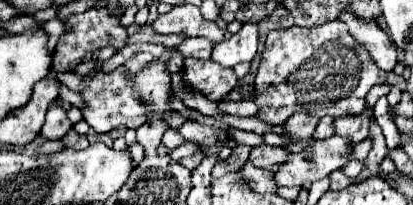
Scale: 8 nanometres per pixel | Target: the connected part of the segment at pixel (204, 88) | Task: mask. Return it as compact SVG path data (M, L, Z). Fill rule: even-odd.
M189 59L183 65L183 75L211 101L221 101L237 85L233 69L221 69L221 65L213 61Z

